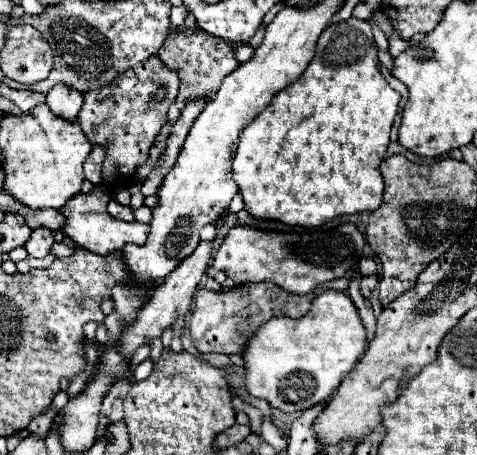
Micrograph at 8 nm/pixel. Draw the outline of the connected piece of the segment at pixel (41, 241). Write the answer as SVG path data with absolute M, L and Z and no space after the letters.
M35 228L29 240L25 242L25 248L33 258L45 258L51 252L51 246L53 246L53 232L49 228Z

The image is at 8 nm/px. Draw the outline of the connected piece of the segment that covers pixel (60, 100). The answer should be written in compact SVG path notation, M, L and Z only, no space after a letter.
M57 84L49 94L47 94L47 104L51 110L65 118L65 120L77 120L77 114L83 104L83 94L77 92L75 88L69 88L65 84Z

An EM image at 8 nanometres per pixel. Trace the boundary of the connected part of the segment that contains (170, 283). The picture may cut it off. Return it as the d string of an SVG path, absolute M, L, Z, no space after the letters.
M199 242L199 246L195 248L195 252L191 256L187 256L167 278L163 284L159 284L153 290L151 300L139 310L137 320L133 322L133 326L127 326L123 332L123 344L119 346L119 350L125 356L131 356L141 344L151 342L155 338L161 336L161 332L171 326L177 318L187 316L191 310L191 302L193 302L193 292L201 280L201 276L205 274L209 262L211 262L211 254L213 254L213 242Z

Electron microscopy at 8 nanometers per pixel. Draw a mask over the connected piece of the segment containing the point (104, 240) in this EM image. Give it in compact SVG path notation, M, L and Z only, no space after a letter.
M97 186L91 194L77 194L65 208L61 208L61 214L65 218L65 226L61 232L71 238L79 248L85 248L93 254L109 254L113 250L121 250L125 244L143 244L145 236L149 232L149 224L141 222L121 222L107 212L107 200L109 196L103 194L103 186Z

